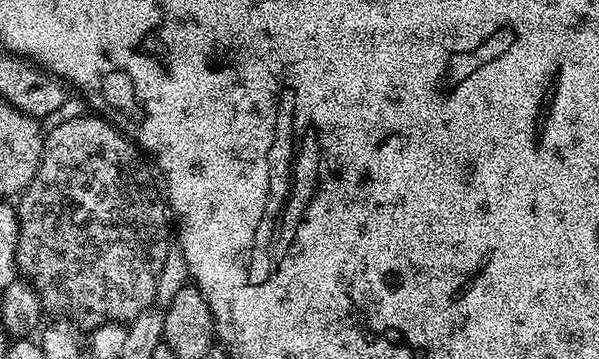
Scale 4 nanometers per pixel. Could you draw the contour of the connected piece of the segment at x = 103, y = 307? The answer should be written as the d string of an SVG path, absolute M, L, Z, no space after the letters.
M85 113L44 135L40 164L34 181L19 196L16 216L16 269L40 294L45 312L67 317L77 328L95 329L104 323L127 324L155 304L158 276L170 250L170 211L149 160L108 120Z

